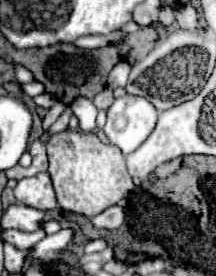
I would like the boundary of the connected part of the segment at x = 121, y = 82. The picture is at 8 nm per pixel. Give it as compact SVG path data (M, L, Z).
M120 63L116 65L110 75L108 75L108 87L116 89L116 87L124 87L126 81L128 81L128 73L130 73L130 67L126 63Z

